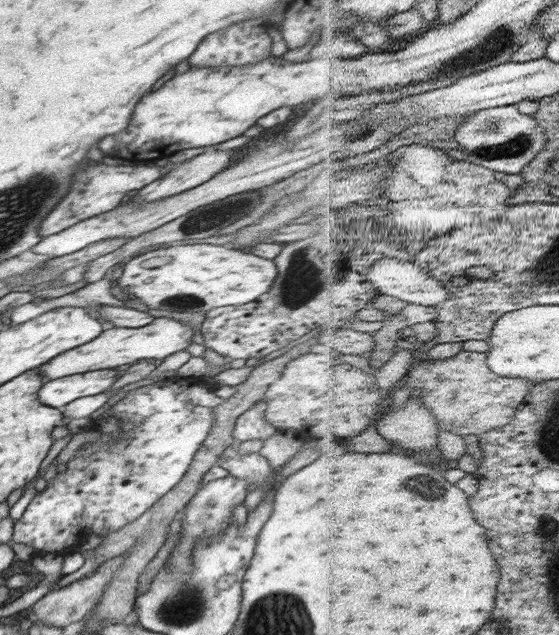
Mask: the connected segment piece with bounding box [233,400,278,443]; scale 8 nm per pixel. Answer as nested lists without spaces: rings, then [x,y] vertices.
[[[262,400],[237,418],[233,430],[233,437],[236,442],[243,443],[247,440],[265,441],[278,430],[268,424],[267,420],[264,420],[264,411],[266,410],[267,404]]]

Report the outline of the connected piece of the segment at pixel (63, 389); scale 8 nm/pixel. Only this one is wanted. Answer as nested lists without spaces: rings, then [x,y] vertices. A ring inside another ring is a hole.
[[[102,369],[46,380],[38,393],[39,401],[46,406],[59,409],[77,398],[103,393],[114,384],[118,371]]]

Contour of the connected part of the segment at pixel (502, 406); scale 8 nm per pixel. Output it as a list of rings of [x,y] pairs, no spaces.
[[[463,350],[458,356],[446,360],[418,361],[403,383],[411,386],[415,392],[421,395],[421,400],[431,406],[434,414],[439,418],[442,429],[457,432],[466,437],[470,436],[470,434],[480,436],[485,432],[512,424],[517,419],[519,408],[523,406],[531,390],[539,383],[534,382],[534,380],[498,376],[491,369],[491,365],[488,364],[488,359],[488,353]]]

